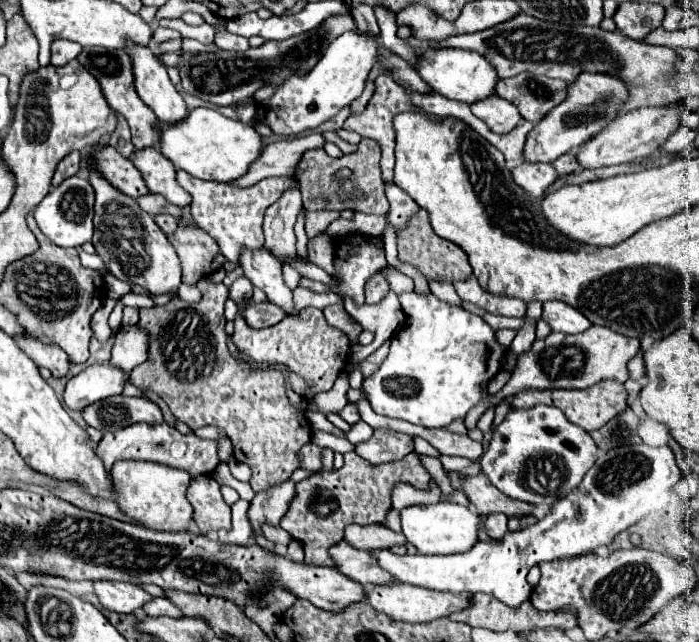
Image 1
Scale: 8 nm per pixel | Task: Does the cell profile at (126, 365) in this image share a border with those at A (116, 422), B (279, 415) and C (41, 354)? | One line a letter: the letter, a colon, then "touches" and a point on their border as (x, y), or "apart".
A: apart
B: touches (146, 348)
C: apart

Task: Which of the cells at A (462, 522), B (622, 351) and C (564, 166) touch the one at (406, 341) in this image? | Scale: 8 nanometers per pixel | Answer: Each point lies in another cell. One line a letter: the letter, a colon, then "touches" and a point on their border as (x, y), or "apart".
A: apart
B: touches (476, 406)
C: apart

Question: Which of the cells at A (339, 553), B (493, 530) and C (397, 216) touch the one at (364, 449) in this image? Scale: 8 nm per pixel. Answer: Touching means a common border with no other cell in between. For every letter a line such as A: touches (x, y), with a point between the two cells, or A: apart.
A: apart
B: apart
C: apart

